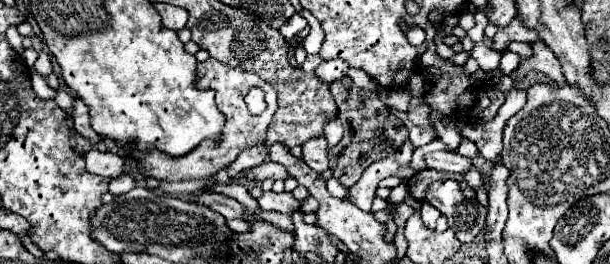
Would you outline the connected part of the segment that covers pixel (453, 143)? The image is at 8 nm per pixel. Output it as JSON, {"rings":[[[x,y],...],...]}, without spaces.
{"rings":[[[435,123],[433,127],[437,129],[437,135],[439,135],[439,139],[447,145],[447,149],[451,149],[451,151],[457,151],[457,149],[459,149],[461,139],[463,139],[463,137],[461,137],[455,129],[445,127],[445,125],[441,125],[441,123]]]}

